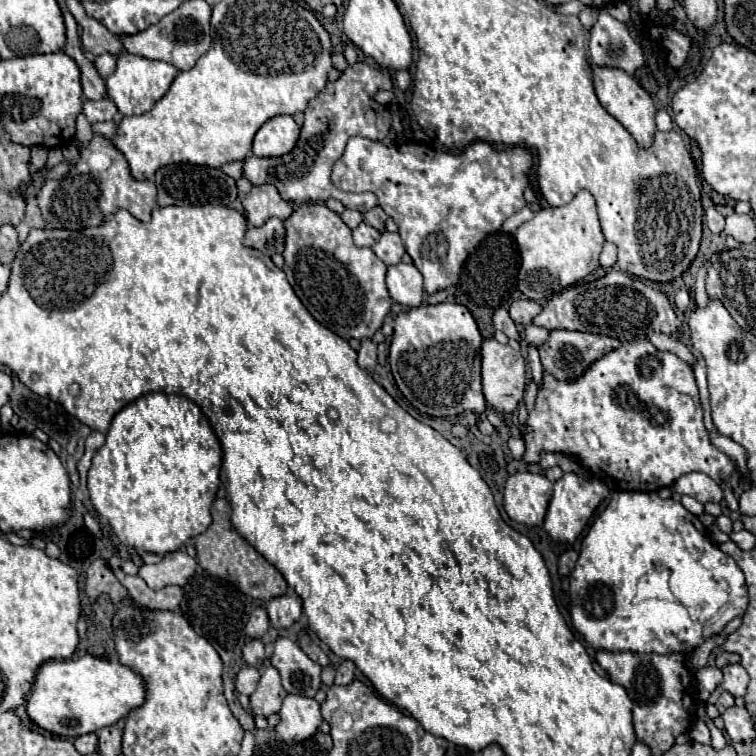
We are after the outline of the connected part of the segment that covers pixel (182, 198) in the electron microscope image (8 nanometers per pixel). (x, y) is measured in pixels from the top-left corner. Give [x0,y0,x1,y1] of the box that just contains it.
[156,165,236,207]

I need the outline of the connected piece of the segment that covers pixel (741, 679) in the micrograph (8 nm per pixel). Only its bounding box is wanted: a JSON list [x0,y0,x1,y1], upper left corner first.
[722,663,750,697]

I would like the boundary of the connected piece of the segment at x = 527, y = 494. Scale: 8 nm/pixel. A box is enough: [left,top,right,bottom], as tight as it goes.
[504,473,552,527]

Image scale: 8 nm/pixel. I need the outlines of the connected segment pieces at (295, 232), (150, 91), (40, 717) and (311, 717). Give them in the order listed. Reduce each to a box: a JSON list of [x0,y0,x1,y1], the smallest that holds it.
[[284,203,390,339],[106,53,178,115],[26,655,144,737],[276,695,322,743]]

